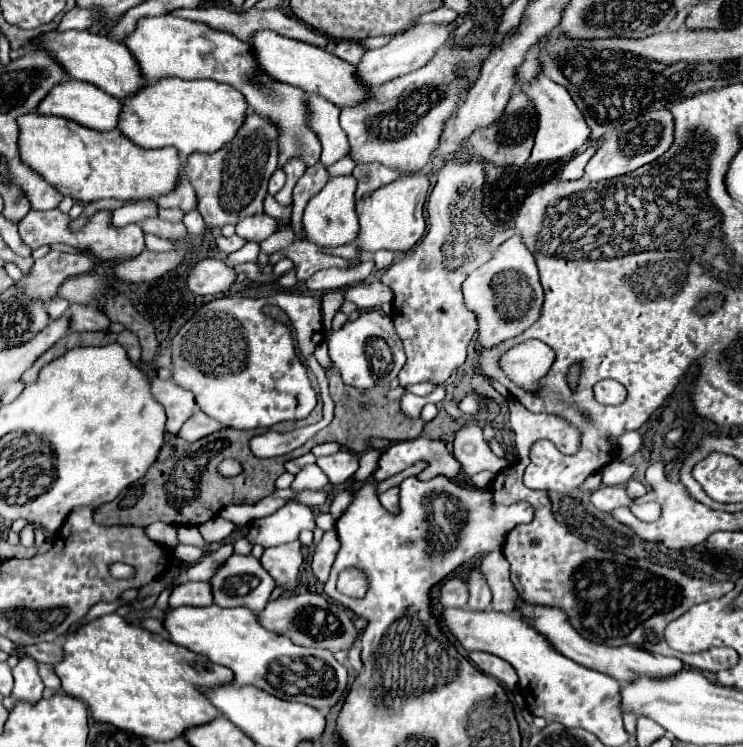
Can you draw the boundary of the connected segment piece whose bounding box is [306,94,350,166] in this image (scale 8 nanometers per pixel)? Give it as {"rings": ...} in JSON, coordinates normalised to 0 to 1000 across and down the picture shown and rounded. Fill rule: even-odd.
{"rings":[[[415,126],[412,137],[417,137],[420,171],[433,190],[431,217],[436,222],[444,222],[452,214],[458,214],[471,198],[468,185],[466,185],[466,179],[463,179],[463,174],[458,171],[458,163],[455,163],[458,145],[450,142],[444,134],[425,129],[425,126],[420,126],[420,129]]]}

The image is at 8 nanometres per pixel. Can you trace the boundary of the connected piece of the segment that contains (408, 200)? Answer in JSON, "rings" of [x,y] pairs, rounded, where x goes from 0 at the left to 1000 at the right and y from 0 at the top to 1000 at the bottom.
{"rings":[[[538,233],[530,244],[514,249],[493,260],[493,265],[479,270],[479,286],[485,295],[485,308],[479,319],[479,329],[490,343],[498,343],[509,335],[528,335],[528,337],[549,337],[571,313],[571,270],[576,257],[576,236],[571,233]]]}

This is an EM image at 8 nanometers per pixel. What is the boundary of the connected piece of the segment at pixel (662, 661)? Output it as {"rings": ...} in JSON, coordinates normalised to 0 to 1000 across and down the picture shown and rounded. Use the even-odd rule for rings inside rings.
{"rings":[[[703,806],[703,809],[700,809],[700,825],[703,825],[705,830],[711,830],[724,846],[729,846],[754,876],[759,876],[762,881],[767,881],[767,884],[789,892],[789,894],[805,897],[805,900],[810,900],[810,902],[818,902],[818,905],[824,905],[826,910],[832,910],[834,916],[853,913],[856,905],[896,908],[896,905],[907,905],[907,902],[913,902],[913,897],[918,897],[918,886],[915,886],[913,881],[902,881],[902,878],[891,878],[891,876],[878,876],[878,873],[869,873],[869,870],[856,867],[856,865],[821,867],[821,865],[813,865],[813,862],[799,862],[799,859],[794,859],[794,857],[786,857],[786,854],[767,838],[762,822],[756,822],[756,817],[751,817],[751,814],[713,811],[713,809]]]}

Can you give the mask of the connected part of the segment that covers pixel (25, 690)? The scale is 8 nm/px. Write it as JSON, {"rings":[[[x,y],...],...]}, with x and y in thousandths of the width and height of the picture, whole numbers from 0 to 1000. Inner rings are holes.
{"rings":[[[40,878],[27,881],[27,886],[16,894],[16,905],[19,905],[19,921],[16,921],[19,937],[48,942],[57,934],[59,916],[51,905],[46,881],[40,881]]]}

